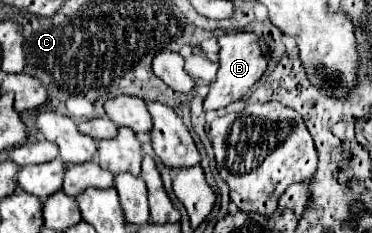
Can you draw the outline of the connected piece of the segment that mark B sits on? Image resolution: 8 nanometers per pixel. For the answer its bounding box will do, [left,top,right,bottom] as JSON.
[205,31,271,111]

